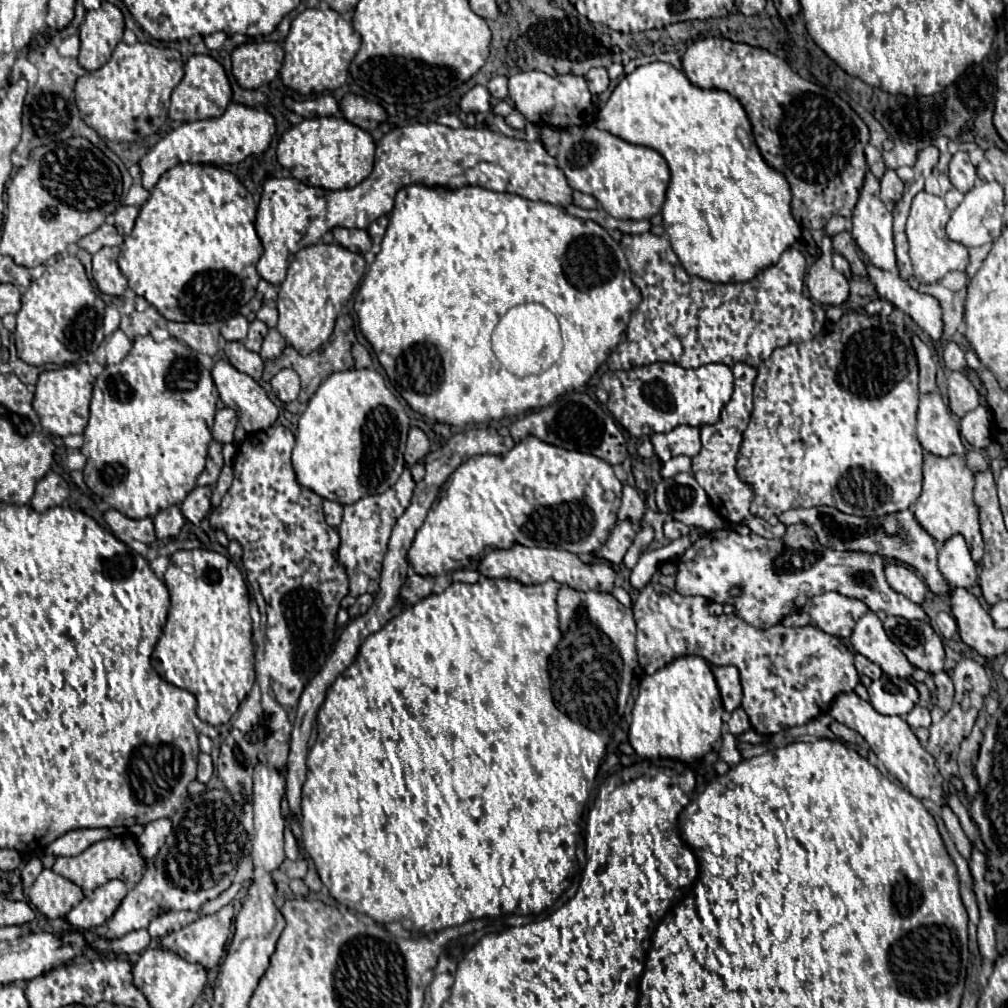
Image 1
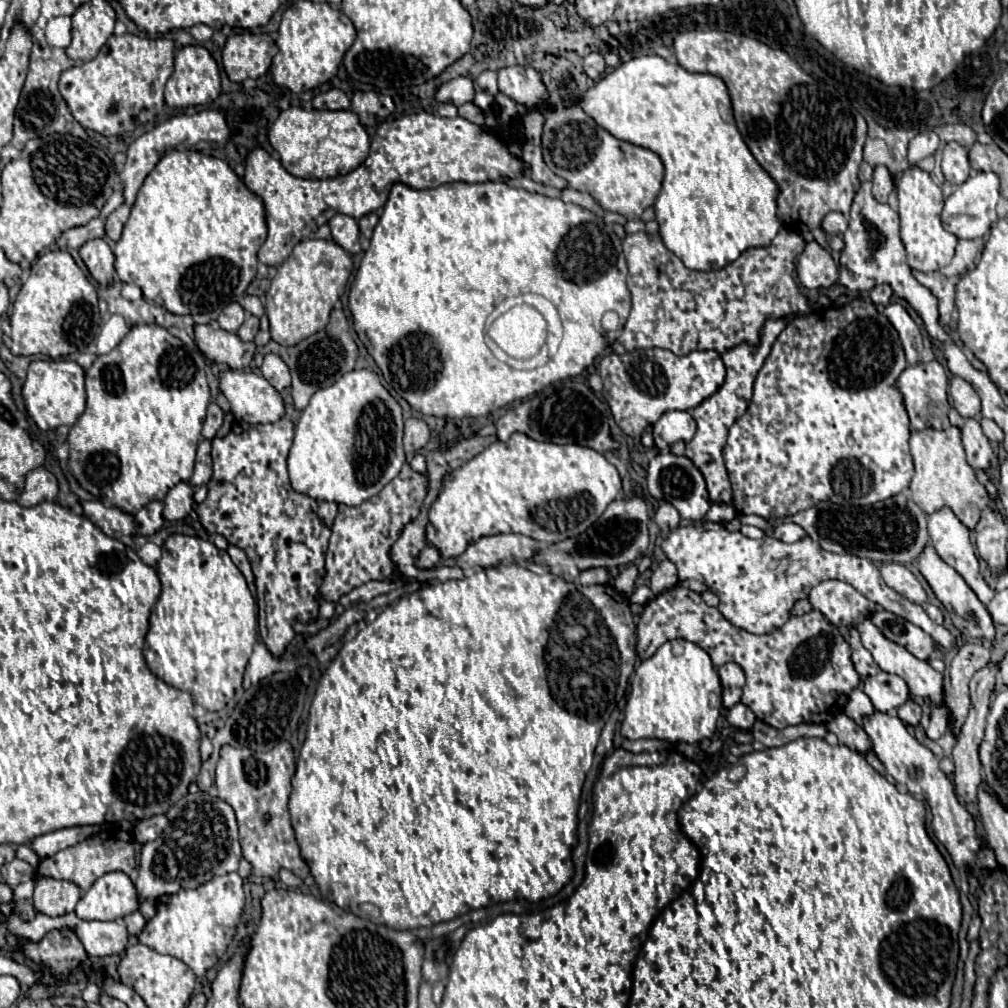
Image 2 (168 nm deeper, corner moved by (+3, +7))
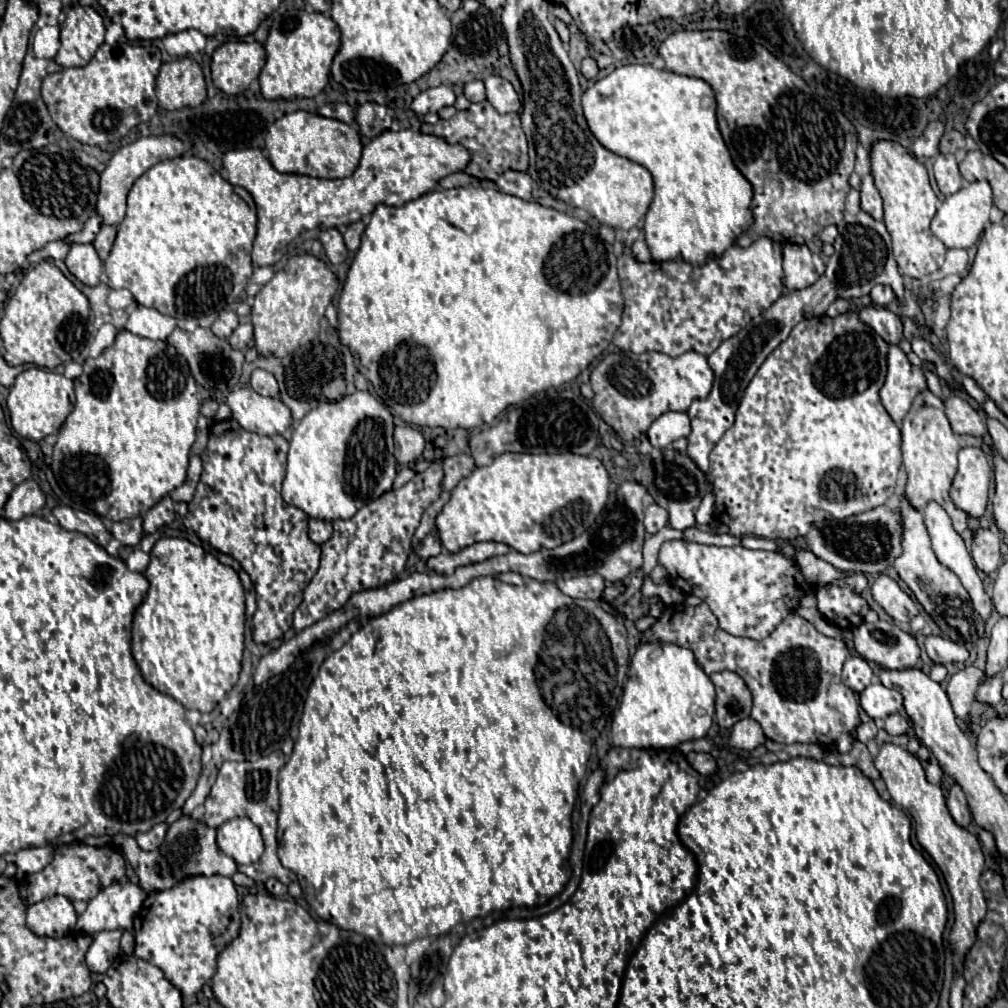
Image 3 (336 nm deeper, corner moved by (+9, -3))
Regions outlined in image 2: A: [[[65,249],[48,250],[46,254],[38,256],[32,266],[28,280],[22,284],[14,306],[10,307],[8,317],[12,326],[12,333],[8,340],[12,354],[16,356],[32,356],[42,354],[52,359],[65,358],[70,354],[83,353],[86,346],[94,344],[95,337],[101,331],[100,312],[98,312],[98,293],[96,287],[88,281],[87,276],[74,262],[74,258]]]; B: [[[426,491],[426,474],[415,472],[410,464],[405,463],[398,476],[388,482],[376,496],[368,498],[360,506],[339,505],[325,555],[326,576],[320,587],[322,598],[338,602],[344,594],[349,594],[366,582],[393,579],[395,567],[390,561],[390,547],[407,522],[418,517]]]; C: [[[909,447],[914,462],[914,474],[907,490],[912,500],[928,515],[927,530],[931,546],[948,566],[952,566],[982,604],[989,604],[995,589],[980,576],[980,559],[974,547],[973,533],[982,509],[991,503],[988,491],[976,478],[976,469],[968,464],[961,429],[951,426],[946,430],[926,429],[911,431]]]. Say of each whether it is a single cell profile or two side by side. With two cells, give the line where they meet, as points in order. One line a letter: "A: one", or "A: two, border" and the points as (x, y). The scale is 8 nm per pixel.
A: one
B: one
C: two, border (928, 515), (942, 507), (947, 507), (972, 533)

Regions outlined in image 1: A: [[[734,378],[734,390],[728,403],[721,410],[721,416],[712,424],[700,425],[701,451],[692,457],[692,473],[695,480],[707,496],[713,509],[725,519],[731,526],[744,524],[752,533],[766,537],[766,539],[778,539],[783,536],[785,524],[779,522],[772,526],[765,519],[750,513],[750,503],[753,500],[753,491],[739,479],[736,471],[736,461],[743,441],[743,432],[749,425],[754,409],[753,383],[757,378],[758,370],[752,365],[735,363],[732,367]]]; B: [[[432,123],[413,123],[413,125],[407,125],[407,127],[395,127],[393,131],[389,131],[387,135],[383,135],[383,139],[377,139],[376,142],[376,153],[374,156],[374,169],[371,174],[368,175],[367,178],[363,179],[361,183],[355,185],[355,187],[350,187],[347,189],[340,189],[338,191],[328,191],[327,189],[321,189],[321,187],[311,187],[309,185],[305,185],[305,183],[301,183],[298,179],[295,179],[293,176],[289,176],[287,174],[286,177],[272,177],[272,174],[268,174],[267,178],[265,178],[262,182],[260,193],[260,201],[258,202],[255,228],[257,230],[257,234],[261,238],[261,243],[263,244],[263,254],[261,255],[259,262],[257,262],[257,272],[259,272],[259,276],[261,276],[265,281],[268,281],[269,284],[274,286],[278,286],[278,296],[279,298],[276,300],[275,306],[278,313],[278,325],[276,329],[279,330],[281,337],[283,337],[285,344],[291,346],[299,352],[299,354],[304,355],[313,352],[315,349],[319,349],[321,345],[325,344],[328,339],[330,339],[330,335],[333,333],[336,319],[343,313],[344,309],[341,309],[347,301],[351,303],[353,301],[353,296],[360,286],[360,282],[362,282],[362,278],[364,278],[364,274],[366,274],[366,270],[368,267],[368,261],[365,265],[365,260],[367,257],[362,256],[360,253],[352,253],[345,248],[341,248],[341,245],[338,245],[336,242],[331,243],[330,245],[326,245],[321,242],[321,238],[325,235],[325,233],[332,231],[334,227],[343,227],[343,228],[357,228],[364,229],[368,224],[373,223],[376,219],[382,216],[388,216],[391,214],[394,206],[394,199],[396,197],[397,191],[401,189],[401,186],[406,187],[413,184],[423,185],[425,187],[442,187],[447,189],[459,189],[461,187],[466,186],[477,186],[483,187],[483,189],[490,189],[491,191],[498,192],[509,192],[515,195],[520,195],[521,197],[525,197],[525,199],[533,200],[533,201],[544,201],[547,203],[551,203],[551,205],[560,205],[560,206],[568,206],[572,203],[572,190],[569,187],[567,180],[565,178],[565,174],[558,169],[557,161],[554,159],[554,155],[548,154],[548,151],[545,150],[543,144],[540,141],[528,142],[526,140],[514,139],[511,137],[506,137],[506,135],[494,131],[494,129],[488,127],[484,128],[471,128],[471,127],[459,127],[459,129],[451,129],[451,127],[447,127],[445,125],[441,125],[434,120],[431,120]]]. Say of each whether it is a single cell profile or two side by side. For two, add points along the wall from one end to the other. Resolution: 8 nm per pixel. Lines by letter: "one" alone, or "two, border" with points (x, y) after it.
A: one
B: two, border (320, 241), (299, 249), (288, 260), (284, 279), (277, 285)

